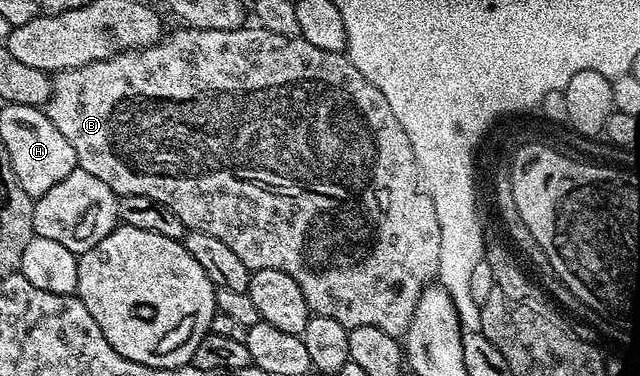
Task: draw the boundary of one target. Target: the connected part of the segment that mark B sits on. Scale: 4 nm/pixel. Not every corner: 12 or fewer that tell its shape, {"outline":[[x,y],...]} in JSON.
{"outline":[[256,24],[58,70],[51,124],[400,339],[443,232],[387,96]]}

